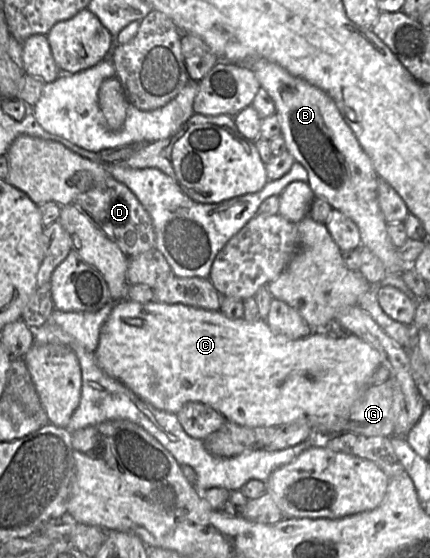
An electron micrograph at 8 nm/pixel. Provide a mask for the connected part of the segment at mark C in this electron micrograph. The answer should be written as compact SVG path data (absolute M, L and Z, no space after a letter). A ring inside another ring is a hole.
M121 300L121 301L115 302L115 305L113 307L113 310L110 316L108 317L108 319L106 320L106 322L103 324L101 328L99 343L96 350L94 351L94 354L95 354L97 363L108 375L120 380L139 397L141 397L145 401L149 402L156 408L161 409L163 411L177 414L187 402L192 402L192 401L201 402L213 407L215 410L221 413L226 420L232 421L242 426L247 426L247 427L275 426L277 427L277 426L291 423L294 421L307 421L312 426L314 432L319 433L318 435L336 435L338 433L348 433L348 432L344 432L344 429L345 429L345 424L347 423L347 420L350 415L351 407L353 406L354 402L360 397L362 391L369 386L369 382L372 375L377 370L377 368L379 368L382 364L379 352L369 342L353 334L333 334L333 333L326 332L326 329L323 329L321 331L313 331L309 336L305 338L293 340L293 339L289 339L284 335L275 334L274 332L272 332L266 320L262 320L259 318L254 321L247 321L244 318L233 320L226 317L223 313L220 312L220 310L209 311L209 310L199 309L199 308L195 308L195 307L184 305L184 304L165 304L157 301L151 301L148 303L136 303L136 302L131 302L127 300Z

